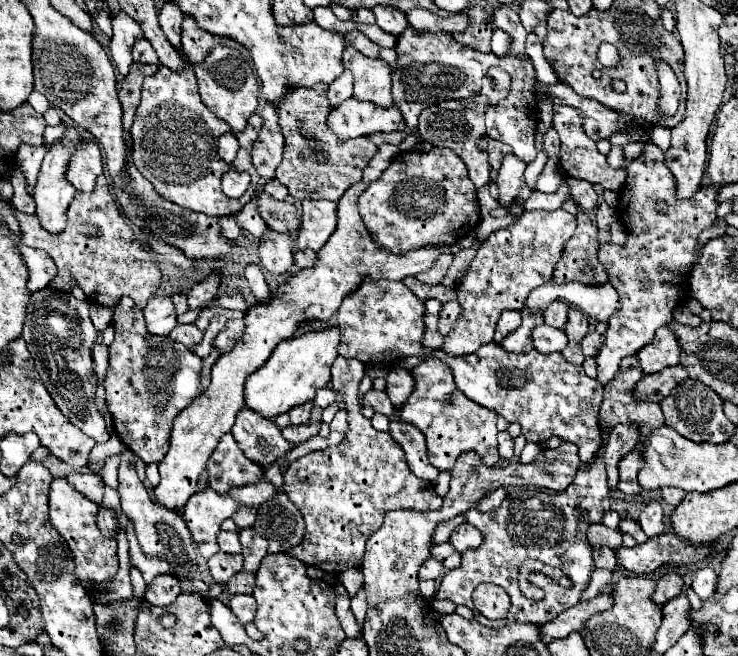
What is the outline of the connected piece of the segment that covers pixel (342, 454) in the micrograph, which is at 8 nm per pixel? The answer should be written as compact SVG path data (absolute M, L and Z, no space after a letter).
M337 356L331 368L331 384L349 412L349 432L339 446L309 452L291 462L283 472L283 492L305 520L303 542L291 548L289 554L303 564L317 566L329 574L361 568L365 542L383 524L387 510L437 510L443 504L443 498L433 492L431 482L413 476L401 446L389 436L389 432L375 430L371 422L363 418L357 396L363 374L365 366L359 360Z

